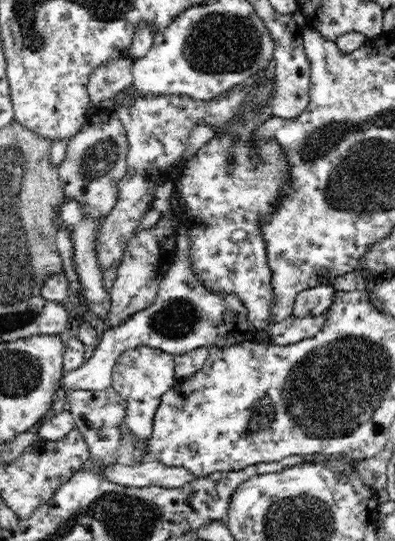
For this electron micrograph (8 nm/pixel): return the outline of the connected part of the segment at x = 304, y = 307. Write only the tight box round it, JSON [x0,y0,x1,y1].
[293,285,336,317]

